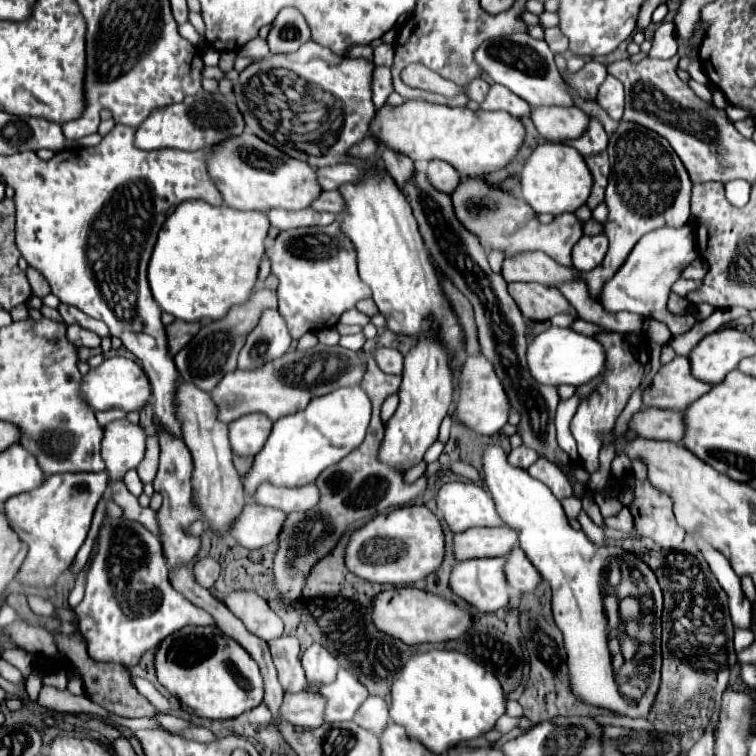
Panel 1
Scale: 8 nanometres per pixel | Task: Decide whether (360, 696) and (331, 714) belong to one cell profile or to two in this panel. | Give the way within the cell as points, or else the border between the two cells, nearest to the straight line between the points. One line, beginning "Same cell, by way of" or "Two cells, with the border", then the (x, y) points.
Same cell, by way of (347, 712)

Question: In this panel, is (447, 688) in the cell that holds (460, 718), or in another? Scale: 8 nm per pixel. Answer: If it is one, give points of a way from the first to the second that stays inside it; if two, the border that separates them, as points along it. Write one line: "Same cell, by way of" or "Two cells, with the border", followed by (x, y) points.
Same cell, by way of (460, 697)

